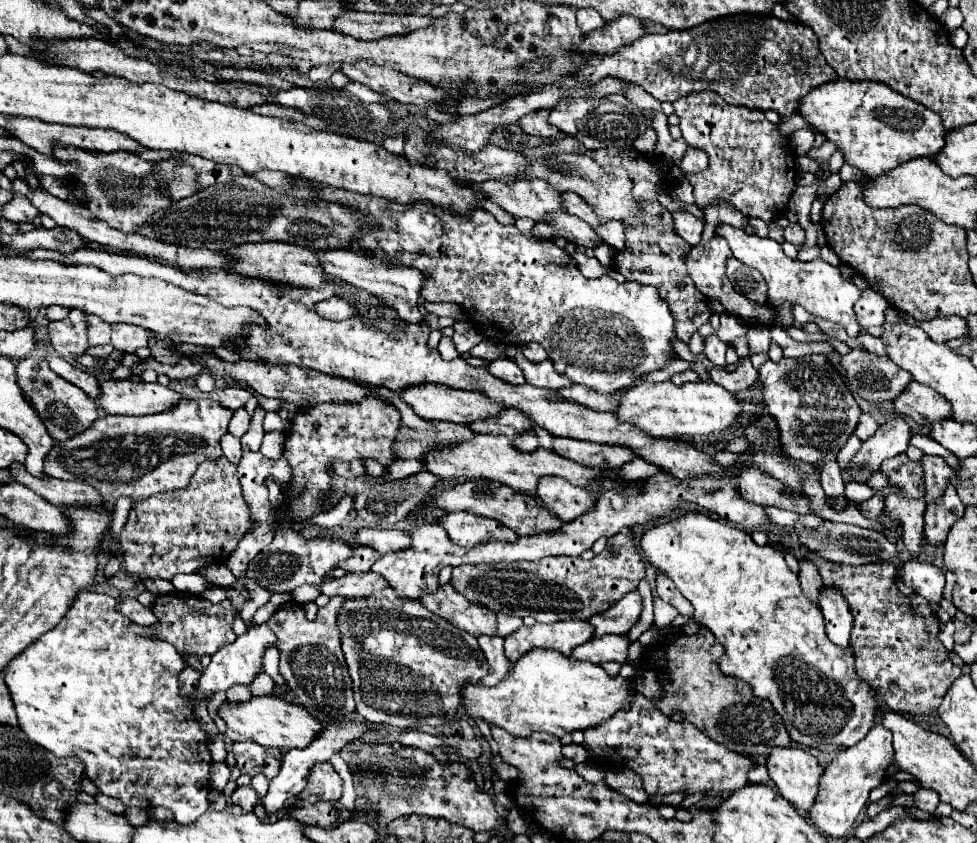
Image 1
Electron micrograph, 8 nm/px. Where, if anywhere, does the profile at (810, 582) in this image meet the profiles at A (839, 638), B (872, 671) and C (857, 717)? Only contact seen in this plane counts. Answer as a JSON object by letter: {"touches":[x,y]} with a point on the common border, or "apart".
{"A":{"touches":[820,594]},"B":{"touches":[821,578]},"C":{"touches":[803,591]}}

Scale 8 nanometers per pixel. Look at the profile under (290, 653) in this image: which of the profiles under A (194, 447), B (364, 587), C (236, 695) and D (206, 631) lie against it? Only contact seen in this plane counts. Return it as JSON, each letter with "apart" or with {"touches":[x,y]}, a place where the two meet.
{"A":"apart","B":{"touches":[338,595]},"C":"apart","D":"apart"}

